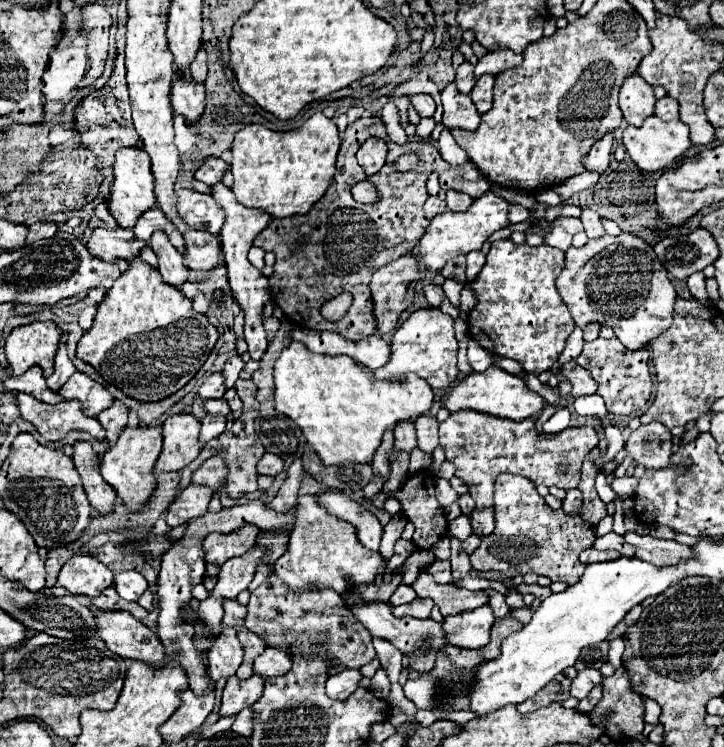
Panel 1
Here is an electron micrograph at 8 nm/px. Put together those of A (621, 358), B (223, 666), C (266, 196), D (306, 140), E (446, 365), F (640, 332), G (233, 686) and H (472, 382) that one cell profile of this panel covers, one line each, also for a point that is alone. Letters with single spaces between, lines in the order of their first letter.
A
B
C D
E
F
G
H

